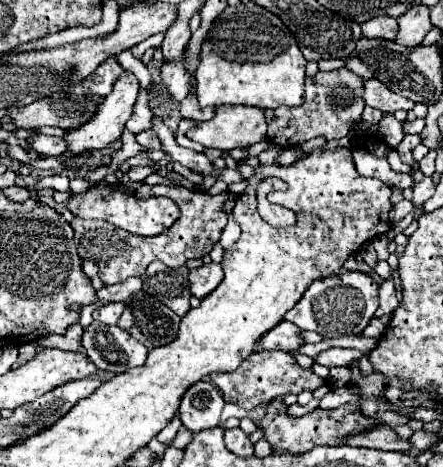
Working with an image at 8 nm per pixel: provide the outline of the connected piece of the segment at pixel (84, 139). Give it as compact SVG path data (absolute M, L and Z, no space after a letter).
M123 73L117 79L117 83L113 85L113 91L103 99L101 105L97 105L97 111L95 111L93 119L89 119L89 123L85 123L85 125L81 125L73 131L65 131L67 151L69 153L83 153L87 149L103 149L109 143L117 141L123 133L125 121L129 119L129 115L133 111L133 105L135 105L135 99L137 99L137 89L139 89L137 77L133 73Z

